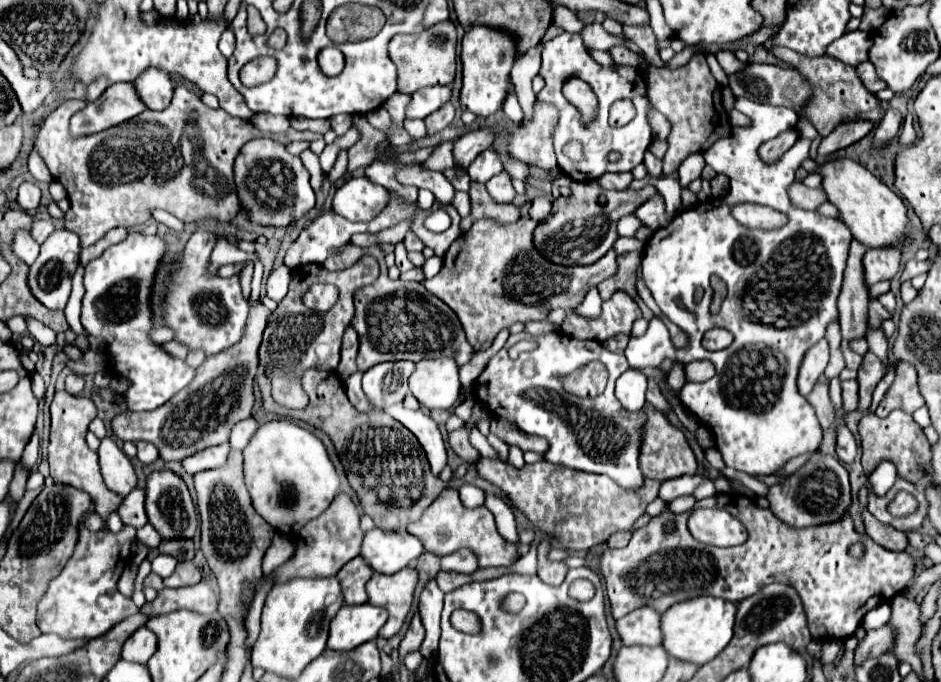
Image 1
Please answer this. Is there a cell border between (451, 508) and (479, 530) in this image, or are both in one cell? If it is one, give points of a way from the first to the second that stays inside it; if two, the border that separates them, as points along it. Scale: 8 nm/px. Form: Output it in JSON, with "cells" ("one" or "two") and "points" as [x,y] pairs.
{"cells":"one","points":[[458,532]]}

